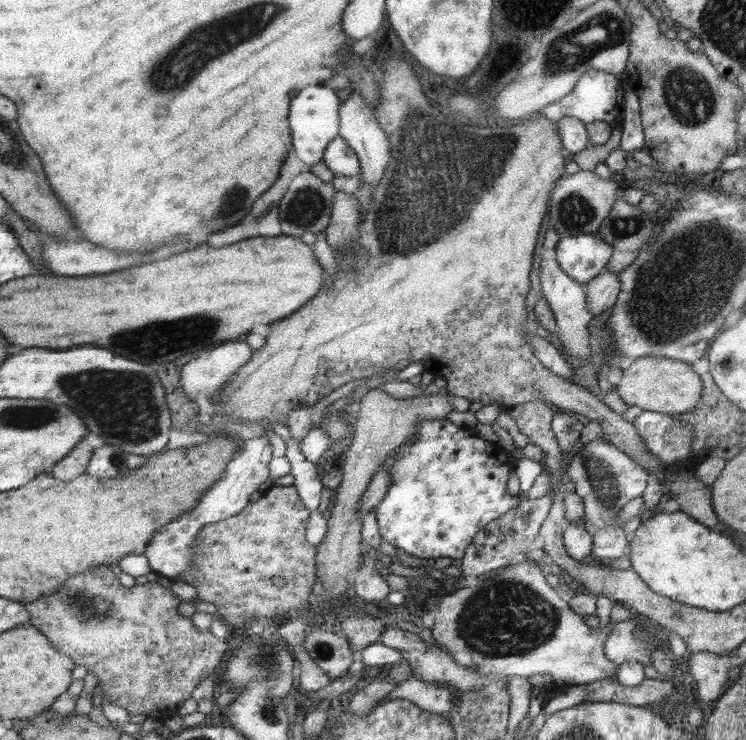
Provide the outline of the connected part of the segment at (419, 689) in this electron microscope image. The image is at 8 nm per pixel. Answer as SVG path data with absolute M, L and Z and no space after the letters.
M413 674L391 690L384 700L404 699L433 715L447 715L456 704L456 694L433 682L416 680Z

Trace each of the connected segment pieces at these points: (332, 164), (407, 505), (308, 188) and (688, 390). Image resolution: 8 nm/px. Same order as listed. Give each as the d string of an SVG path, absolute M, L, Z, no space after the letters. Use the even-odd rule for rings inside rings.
M335 138L323 152L322 162L333 175L353 177L359 173L358 158L353 151L347 148L345 142Z
M447 419L423 420L416 424L414 431L409 442L396 449L393 461L383 461L382 466L389 470L391 484L375 507L379 536L385 542L404 550L405 554L417 558L461 559L465 547L471 544L477 531L519 504L517 496L509 498L505 492L505 482L511 472L509 458L499 448L499 444L489 444L489 441L469 434L465 436L461 428Z
M309 170L293 176L283 198L274 204L278 208L281 234L299 238L303 232L317 234L319 231L325 230L330 220L332 199L335 193L336 190L333 189L331 183L325 184Z
M643 356L622 365L616 393L622 402L637 406L643 411L659 412L669 416L689 412L697 404L701 394L701 380L691 364L663 358L663 356Z

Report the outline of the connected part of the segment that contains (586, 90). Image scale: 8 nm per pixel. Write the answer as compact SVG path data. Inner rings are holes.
M588 70L579 77L569 94L559 99L559 108L563 117L571 117L589 124L603 122L609 124L617 132L623 126L623 114L627 114L627 94L624 94L625 76L621 74L607 74L602 70Z

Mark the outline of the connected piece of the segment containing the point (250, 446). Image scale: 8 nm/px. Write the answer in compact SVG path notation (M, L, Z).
M265 433L260 437L242 441L239 451L227 463L227 468L221 477L199 497L199 504L187 511L187 514L181 514L177 519L159 527L153 533L147 548L143 551L152 572L171 581L174 581L181 572L185 572L193 560L191 548L193 548L197 532L205 525L239 514L249 502L249 494L257 491L259 484L267 480L268 462L271 458L271 445Z

